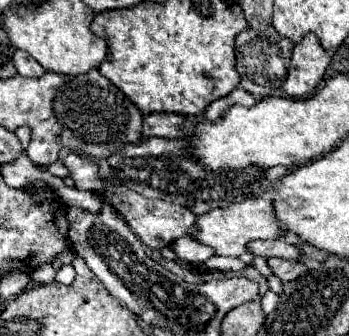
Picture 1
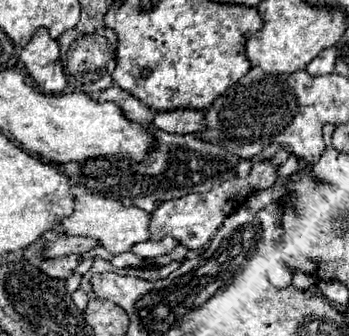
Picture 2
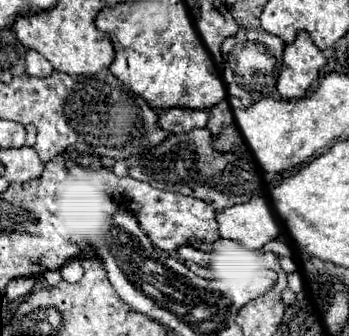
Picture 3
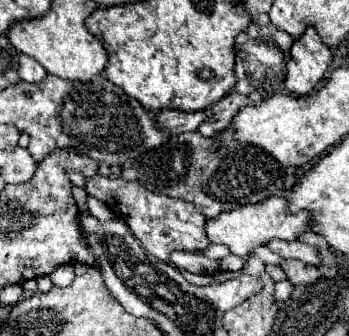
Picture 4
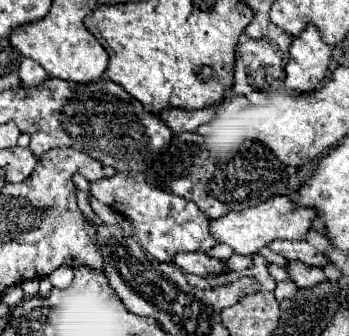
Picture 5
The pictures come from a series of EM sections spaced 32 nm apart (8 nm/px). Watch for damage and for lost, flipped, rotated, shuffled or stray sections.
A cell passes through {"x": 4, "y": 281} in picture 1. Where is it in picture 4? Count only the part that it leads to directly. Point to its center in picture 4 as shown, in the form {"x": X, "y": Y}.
{"x": 10, "y": 294}

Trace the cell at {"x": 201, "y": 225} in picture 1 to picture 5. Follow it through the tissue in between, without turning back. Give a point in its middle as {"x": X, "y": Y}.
{"x": 247, "y": 231}

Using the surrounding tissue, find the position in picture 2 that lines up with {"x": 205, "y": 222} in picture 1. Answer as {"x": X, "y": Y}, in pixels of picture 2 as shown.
{"x": 146, "y": 219}

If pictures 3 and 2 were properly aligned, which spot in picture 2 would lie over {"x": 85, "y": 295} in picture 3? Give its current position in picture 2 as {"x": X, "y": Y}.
{"x": 268, "y": 301}

